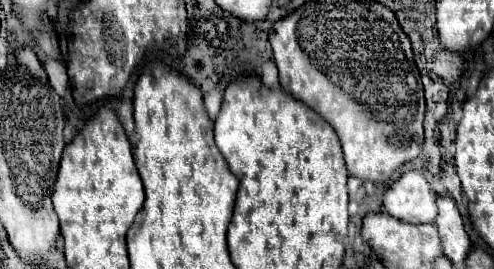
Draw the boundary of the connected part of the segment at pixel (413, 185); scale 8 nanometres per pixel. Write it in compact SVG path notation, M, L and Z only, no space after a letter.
M410 170L402 174L382 196L382 208L404 222L410 224L426 224L434 222L438 210L436 210L436 196L430 190L430 184L426 178Z

